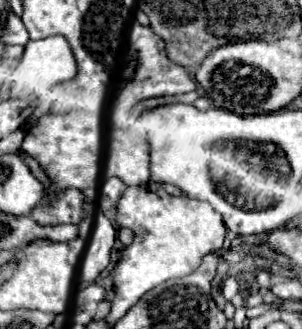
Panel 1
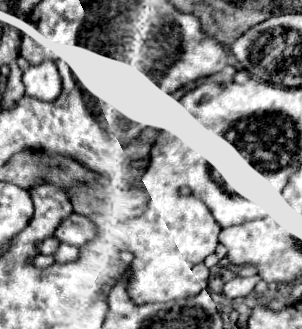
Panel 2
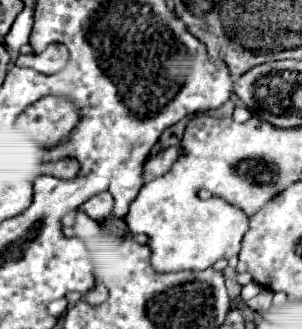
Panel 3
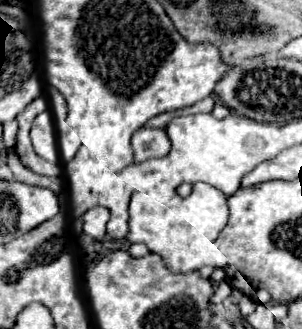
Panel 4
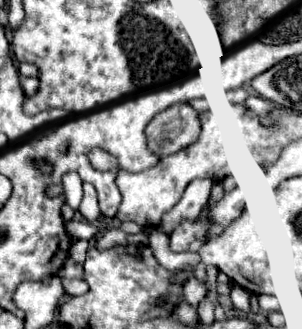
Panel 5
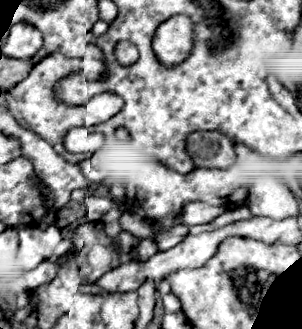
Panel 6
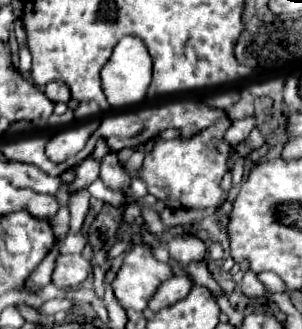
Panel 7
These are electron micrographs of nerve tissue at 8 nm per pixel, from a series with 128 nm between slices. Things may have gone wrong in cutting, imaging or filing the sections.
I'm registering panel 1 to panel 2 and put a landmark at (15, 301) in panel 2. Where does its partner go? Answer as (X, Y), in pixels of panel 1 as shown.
(44, 281)

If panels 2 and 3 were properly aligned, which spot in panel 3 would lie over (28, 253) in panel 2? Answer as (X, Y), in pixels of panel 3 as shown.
(28, 230)

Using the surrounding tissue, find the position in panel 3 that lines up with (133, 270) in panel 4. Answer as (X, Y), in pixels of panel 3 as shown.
(141, 257)

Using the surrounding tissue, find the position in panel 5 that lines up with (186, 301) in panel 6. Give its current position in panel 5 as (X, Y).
(239, 272)

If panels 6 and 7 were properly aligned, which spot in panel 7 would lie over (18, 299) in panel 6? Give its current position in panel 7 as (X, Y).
(91, 321)

